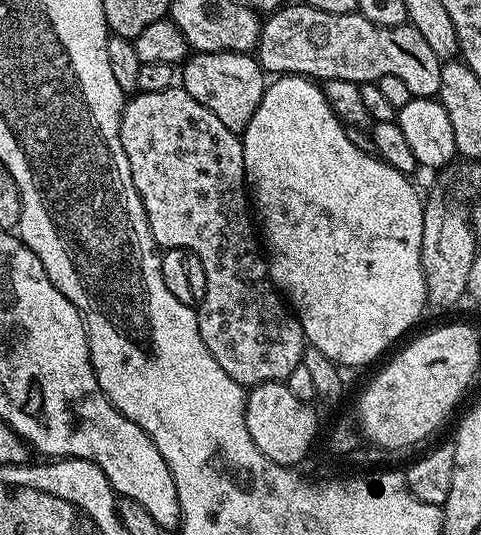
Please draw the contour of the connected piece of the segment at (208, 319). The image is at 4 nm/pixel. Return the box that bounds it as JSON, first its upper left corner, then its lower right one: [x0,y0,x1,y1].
[119,86,307,386]

